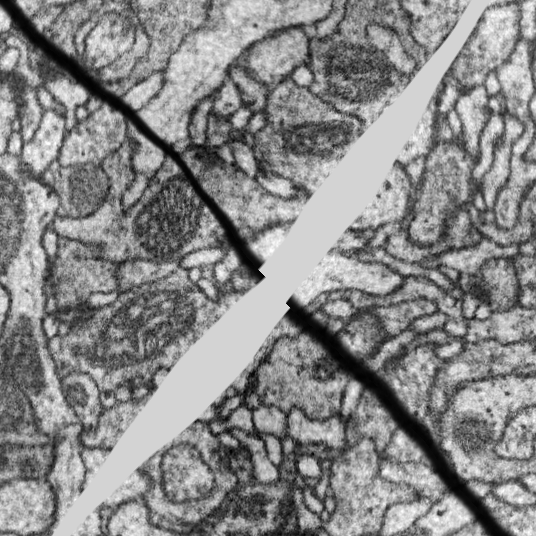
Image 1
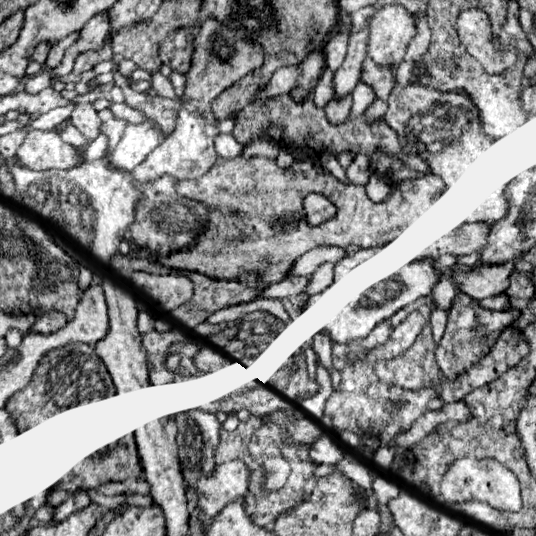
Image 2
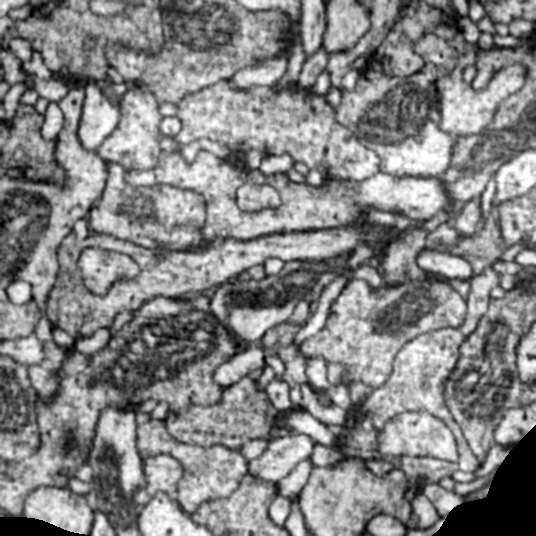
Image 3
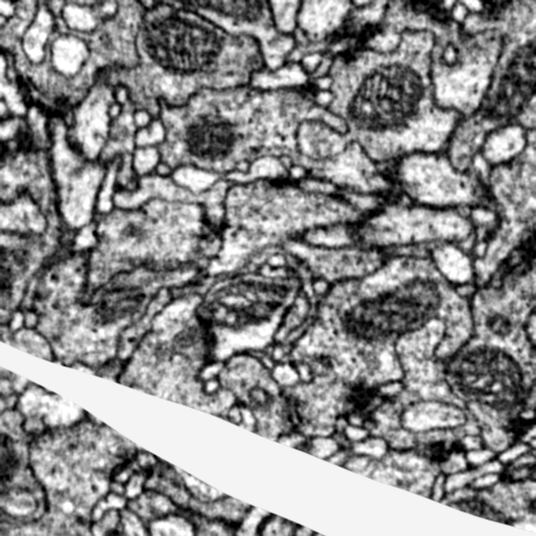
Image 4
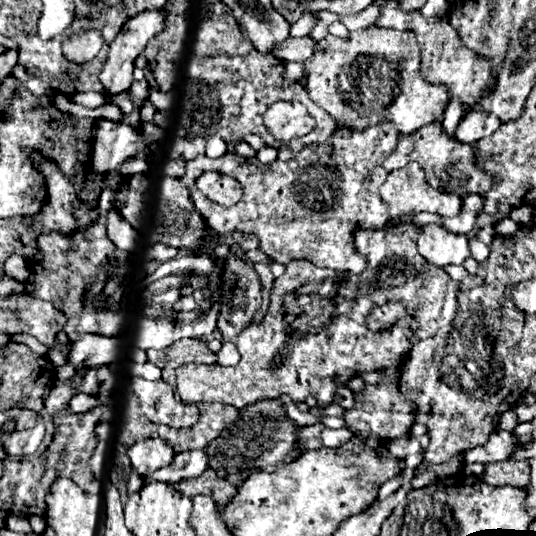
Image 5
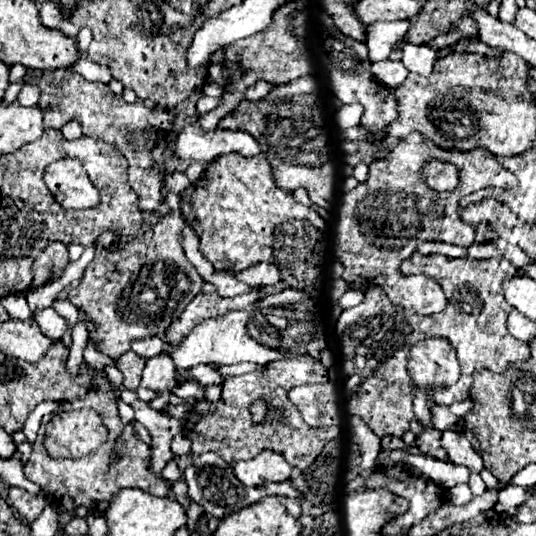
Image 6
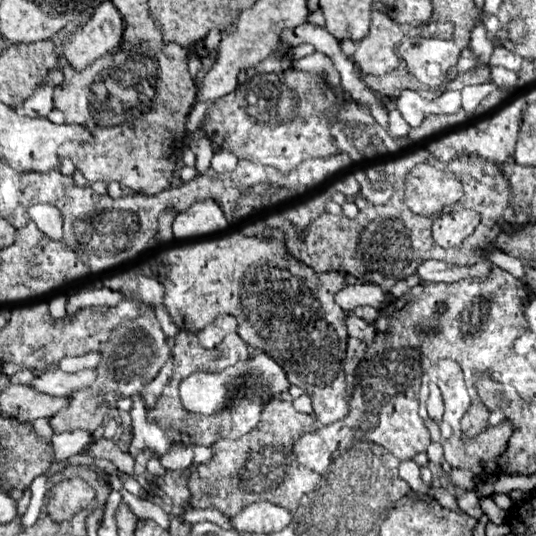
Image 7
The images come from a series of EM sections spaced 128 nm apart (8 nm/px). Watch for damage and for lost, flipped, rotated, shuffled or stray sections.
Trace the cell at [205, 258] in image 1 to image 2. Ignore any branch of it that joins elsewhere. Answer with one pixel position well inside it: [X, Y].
[323, 279]

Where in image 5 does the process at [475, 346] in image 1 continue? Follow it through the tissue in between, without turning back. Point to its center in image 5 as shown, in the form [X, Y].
[465, 407]

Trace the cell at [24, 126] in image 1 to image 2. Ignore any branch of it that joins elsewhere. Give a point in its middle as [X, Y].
[114, 128]

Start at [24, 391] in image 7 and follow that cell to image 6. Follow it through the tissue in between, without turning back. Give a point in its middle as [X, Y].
[20, 339]

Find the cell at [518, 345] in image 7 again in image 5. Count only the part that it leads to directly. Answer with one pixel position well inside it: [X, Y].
[465, 282]

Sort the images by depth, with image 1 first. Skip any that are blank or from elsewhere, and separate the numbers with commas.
1, 2, 3, 4, 5, 6, 7

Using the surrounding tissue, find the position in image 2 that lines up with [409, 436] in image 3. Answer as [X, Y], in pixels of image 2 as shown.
[479, 481]

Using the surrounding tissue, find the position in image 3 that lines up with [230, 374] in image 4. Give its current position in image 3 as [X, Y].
[221, 377]

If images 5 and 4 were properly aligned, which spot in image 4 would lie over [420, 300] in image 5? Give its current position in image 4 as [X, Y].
[448, 325]

